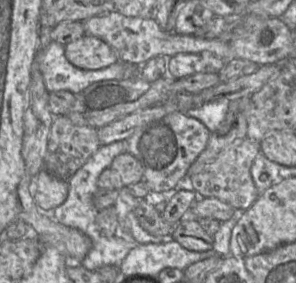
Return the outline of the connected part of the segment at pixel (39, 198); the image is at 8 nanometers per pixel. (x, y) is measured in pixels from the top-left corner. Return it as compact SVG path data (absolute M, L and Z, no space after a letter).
M46 170L34 177L34 199L40 210L52 212L67 199L69 184Z

